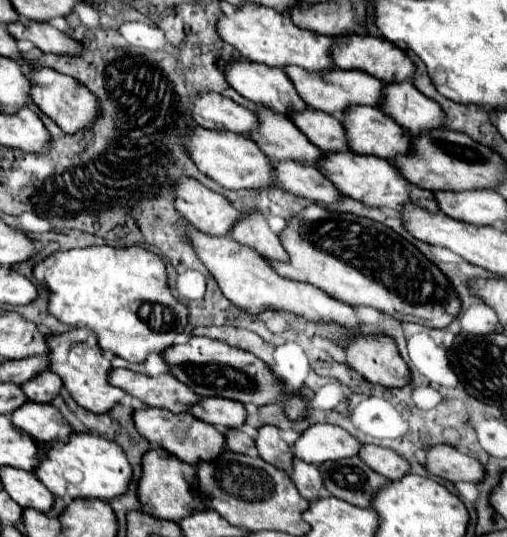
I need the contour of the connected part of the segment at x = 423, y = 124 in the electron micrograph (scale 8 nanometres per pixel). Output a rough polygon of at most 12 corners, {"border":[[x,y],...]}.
{"border":[[411,81],[385,85],[381,109],[409,133],[445,129],[441,105]]}

